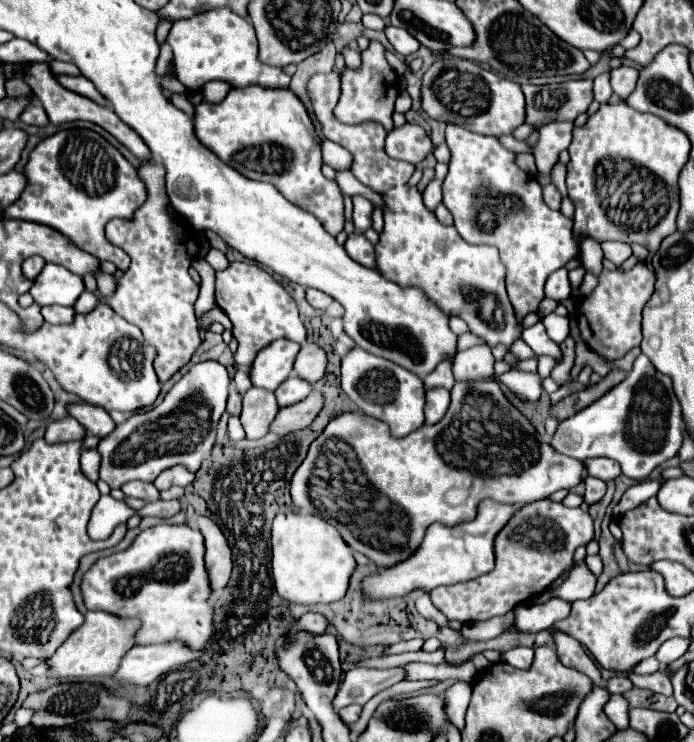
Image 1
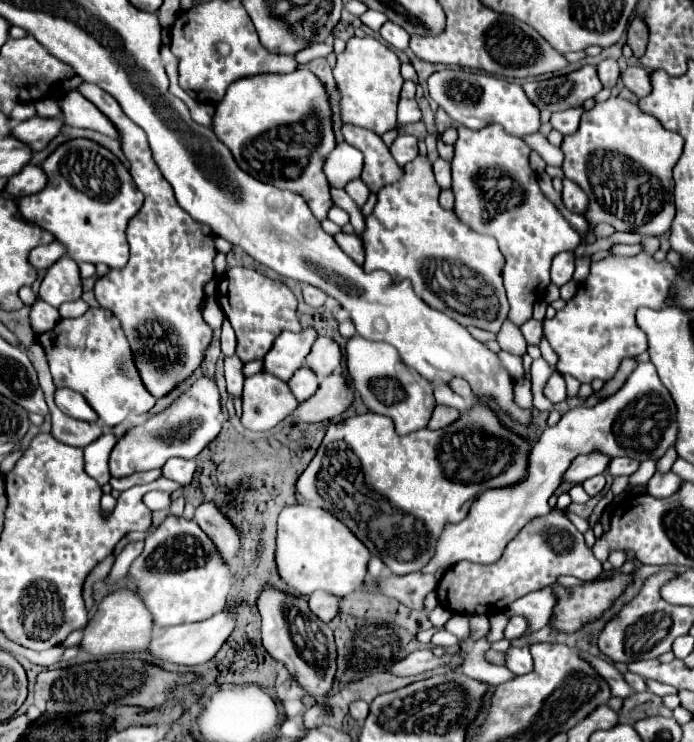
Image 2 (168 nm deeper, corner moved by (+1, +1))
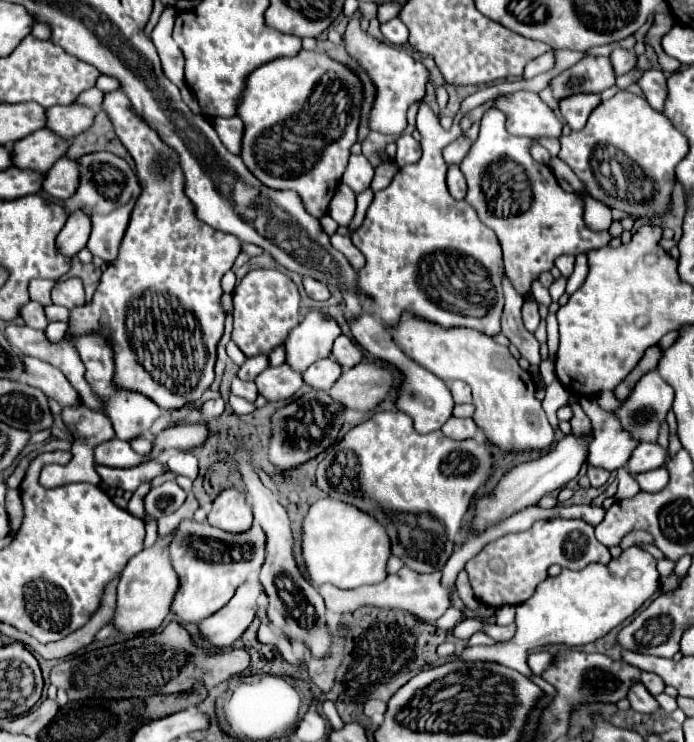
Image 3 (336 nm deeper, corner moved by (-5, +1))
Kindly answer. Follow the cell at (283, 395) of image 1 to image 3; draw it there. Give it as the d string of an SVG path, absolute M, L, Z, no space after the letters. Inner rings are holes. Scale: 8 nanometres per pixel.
M322 359L312 363L304 373L302 379L306 385L310 385L312 389L322 389L328 391L334 385L334 379L340 377L340 365L332 359Z

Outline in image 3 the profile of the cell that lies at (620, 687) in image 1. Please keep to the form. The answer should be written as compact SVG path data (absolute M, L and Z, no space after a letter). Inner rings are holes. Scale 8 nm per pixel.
M642 673L640 675L640 681L644 683L644 687L652 693L652 695L658 695L658 693L662 693L664 691L664 681L656 675L656 673Z

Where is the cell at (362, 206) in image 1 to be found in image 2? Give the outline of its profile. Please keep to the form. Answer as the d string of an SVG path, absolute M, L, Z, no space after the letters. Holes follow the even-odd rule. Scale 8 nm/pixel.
M360 177L352 179L352 181L344 187L344 191L346 191L354 201L356 201L356 205L358 205L358 207L362 207L362 205L366 203L368 195L370 195L370 189L366 187L366 183L364 183Z

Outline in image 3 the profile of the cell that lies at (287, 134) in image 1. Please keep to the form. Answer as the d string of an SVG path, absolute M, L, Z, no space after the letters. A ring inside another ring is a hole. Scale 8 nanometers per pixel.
M300 51L290 59L274 59L252 71L242 89L242 99L236 115L244 121L244 137L240 157L246 167L272 189L292 189L296 191L308 213L316 219L328 213L328 203L342 179L346 169L350 147L356 143L356 131L360 121L362 87L356 75L344 65L326 57L320 51Z

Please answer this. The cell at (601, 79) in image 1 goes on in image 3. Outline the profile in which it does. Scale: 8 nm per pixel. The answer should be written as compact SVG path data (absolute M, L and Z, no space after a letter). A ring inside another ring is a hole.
M614 49L610 55L610 61L612 61L616 77L624 75L636 67L636 55L632 51L626 51L626 49Z

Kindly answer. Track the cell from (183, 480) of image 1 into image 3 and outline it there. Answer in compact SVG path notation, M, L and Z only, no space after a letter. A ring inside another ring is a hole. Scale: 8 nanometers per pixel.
M178 451L168 459L168 469L190 479L198 477L198 459L190 451Z

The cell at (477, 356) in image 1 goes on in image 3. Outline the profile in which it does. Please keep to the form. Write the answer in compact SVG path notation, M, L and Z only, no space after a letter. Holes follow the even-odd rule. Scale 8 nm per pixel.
M452 381L450 385L450 393L454 397L454 403L472 403L472 395L470 395L470 387L462 381Z

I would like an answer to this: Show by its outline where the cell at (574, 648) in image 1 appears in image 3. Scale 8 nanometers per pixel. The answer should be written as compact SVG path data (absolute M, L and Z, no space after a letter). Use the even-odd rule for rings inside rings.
M634 683L634 687L630 687L628 701L630 701L632 709L640 711L640 713L652 713L658 709L656 699L646 691L646 687L642 687L642 683Z

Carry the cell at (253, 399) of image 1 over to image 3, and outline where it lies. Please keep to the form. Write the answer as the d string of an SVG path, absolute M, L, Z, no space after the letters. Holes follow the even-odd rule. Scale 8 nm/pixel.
M286 363L280 367L268 367L258 375L256 387L266 401L290 401L302 387L302 375L292 371Z

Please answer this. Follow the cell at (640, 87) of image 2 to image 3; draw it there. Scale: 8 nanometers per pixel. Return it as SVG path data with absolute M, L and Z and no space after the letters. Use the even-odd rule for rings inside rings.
M648 69L642 73L642 77L638 79L640 89L644 91L646 101L650 103L652 109L662 111L664 99L666 99L666 75L660 69Z

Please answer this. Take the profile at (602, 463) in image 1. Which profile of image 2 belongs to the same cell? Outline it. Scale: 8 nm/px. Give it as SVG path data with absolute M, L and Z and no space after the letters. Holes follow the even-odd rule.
M616 457L610 461L608 465L608 473L610 475L632 475L636 469L640 467L640 461L638 459L630 459L630 457Z

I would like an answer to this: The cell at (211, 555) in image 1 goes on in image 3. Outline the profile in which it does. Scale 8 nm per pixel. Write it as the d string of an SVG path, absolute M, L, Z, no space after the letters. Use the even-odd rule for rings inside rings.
M224 489L214 499L206 521L228 533L248 531L252 525L252 509L246 503L246 495L236 489Z

